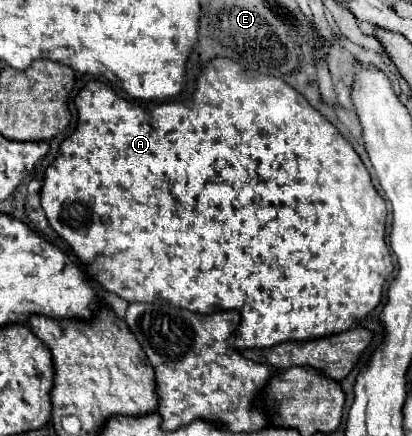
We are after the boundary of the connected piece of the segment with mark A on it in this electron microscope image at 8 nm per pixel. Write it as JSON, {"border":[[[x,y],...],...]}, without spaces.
{"border":[[[214,58],[202,68],[196,90],[188,100],[140,106],[140,102],[120,98],[104,82],[90,80],[74,98],[74,106],[78,110],[76,130],[60,144],[60,156],[46,168],[40,200],[50,226],[70,244],[88,276],[96,278],[106,290],[128,302],[156,302],[162,298],[192,312],[238,310],[242,316],[238,334],[228,339],[234,348],[270,348],[286,340],[300,342],[338,334],[356,326],[380,304],[384,280],[394,270],[384,230],[386,204],[378,196],[366,166],[346,138],[314,110],[300,92],[280,78],[242,70],[240,66],[236,68],[236,62],[230,58]]]}

